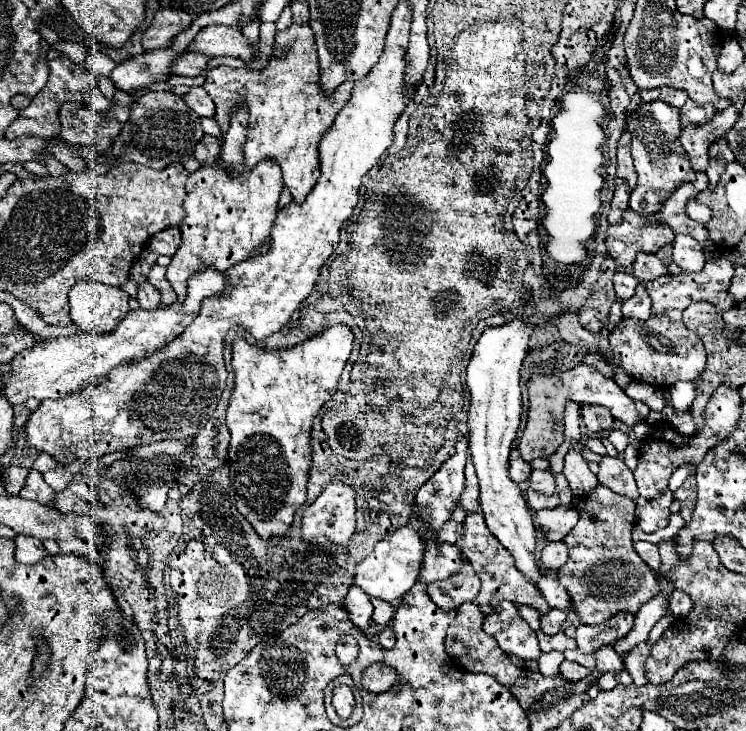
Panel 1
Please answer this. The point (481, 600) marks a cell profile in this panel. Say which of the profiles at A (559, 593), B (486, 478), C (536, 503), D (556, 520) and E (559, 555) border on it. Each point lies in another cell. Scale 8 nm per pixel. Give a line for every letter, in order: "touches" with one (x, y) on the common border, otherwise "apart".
A: touches (542, 595)
B: touches (505, 549)
C: apart
D: apart
E: apart

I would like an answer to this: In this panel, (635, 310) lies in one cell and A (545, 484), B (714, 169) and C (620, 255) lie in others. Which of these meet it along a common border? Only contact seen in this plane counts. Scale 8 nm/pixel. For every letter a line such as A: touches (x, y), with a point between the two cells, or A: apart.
A: apart
B: apart
C: apart

